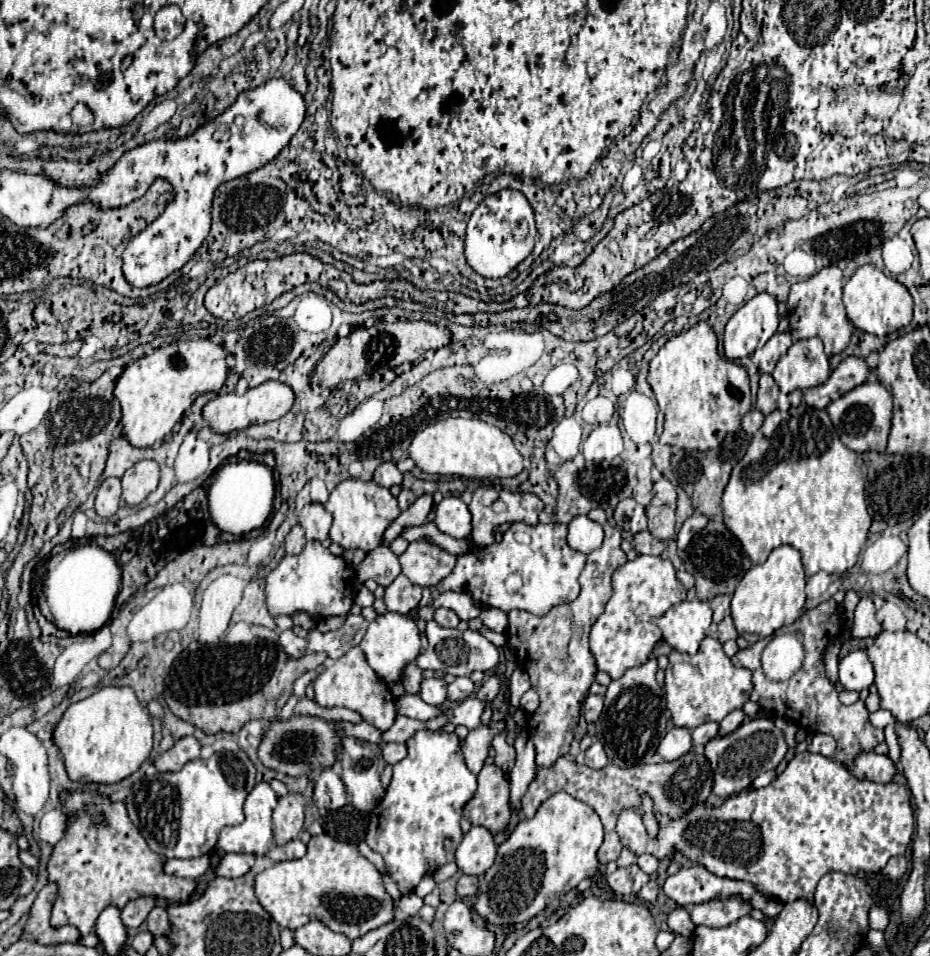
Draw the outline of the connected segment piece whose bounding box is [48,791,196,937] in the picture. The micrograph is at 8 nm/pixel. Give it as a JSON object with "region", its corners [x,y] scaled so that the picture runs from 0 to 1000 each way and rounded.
{"region":[[[86,827],[69,829],[65,842],[75,853],[75,861],[52,901],[52,919],[65,928],[54,959],[58,972],[82,968],[86,980],[92,980],[101,974],[103,961],[116,945],[125,945],[129,951],[146,936],[168,936],[183,945],[196,945],[209,934],[209,919],[194,919],[174,911],[176,896],[161,890],[151,869],[142,865],[133,840],[120,840],[105,829]]]}

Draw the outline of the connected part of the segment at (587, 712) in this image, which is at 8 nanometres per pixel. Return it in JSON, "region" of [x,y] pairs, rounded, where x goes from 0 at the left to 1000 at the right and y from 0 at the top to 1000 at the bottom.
{"region":[[[637,725],[630,729],[626,742],[628,742],[628,750],[630,750],[632,756],[639,756],[645,750],[645,746],[647,746],[647,733],[649,731],[645,727],[637,727]]]}

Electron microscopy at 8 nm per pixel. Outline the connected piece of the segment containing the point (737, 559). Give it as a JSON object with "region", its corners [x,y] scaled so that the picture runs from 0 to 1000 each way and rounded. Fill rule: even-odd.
{"region":[[[766,543],[755,555],[751,555],[735,576],[735,593],[748,606],[748,622],[753,629],[768,627],[776,620],[789,620],[794,608],[806,595],[806,585],[798,576],[794,564],[781,553],[774,543]]]}

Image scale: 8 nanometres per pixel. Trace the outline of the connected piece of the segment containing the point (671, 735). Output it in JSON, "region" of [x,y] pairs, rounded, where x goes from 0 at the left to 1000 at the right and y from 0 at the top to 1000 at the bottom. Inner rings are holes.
{"region":[[[725,760],[720,763],[710,779],[708,779],[708,788],[712,794],[716,796],[725,796],[725,794],[731,794],[731,790],[740,788],[744,783],[744,773],[742,773],[742,765],[740,763],[731,763],[731,760]]]}

